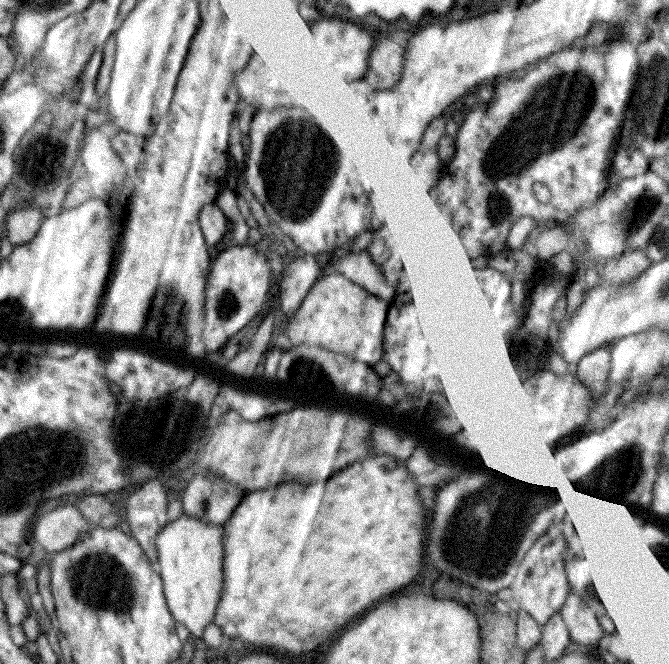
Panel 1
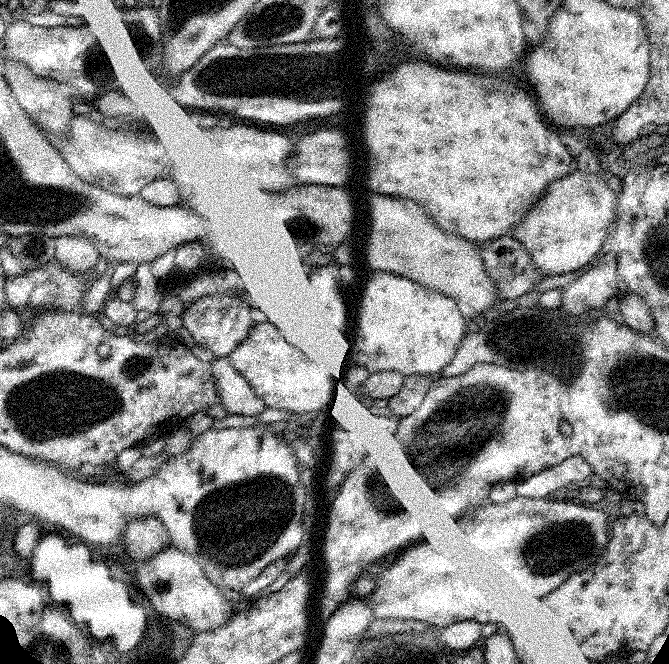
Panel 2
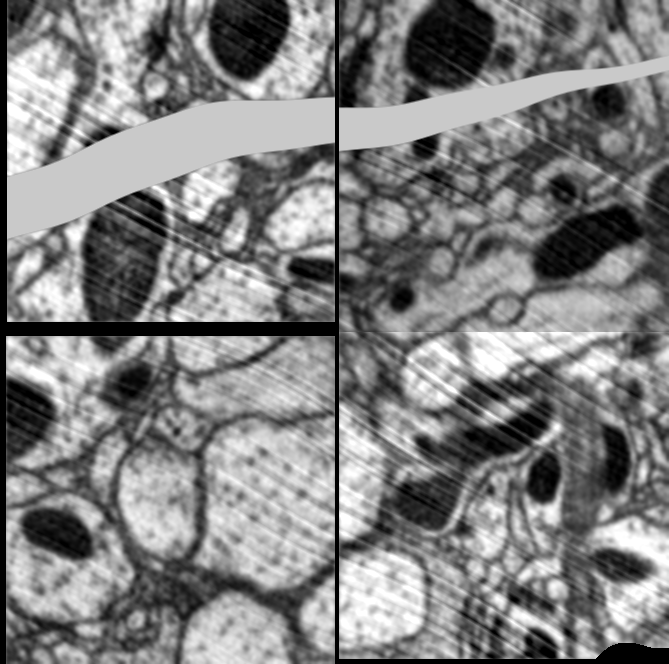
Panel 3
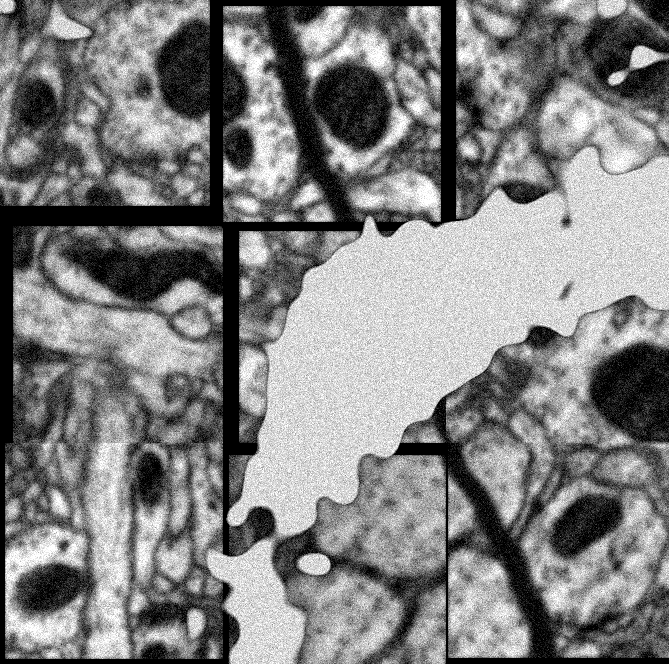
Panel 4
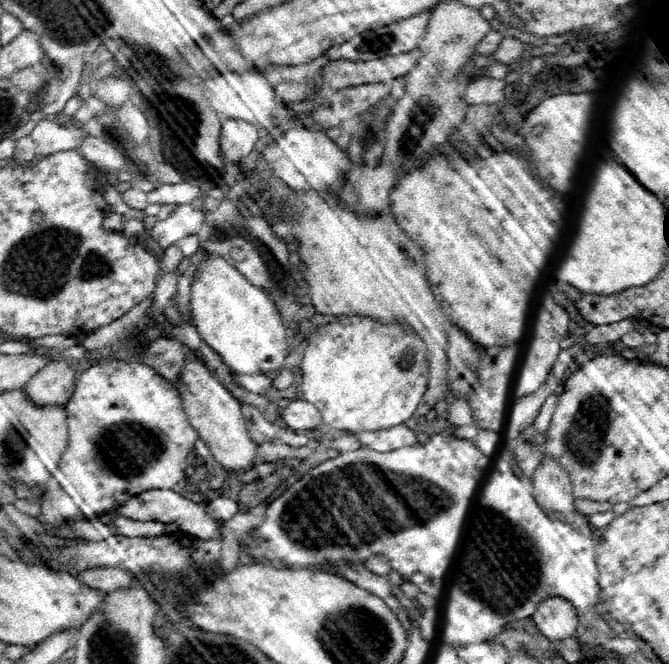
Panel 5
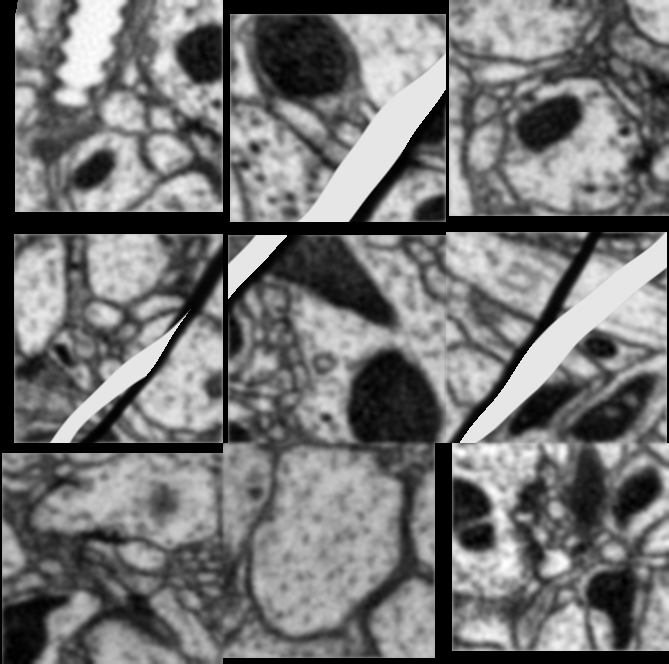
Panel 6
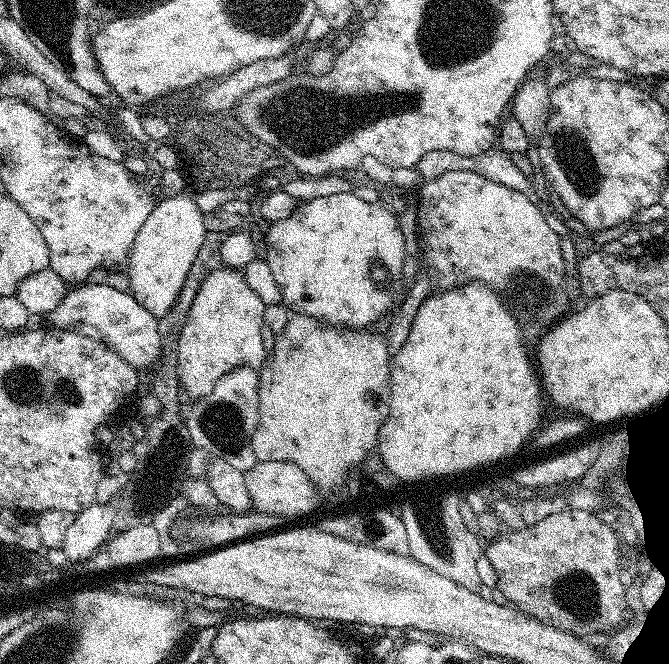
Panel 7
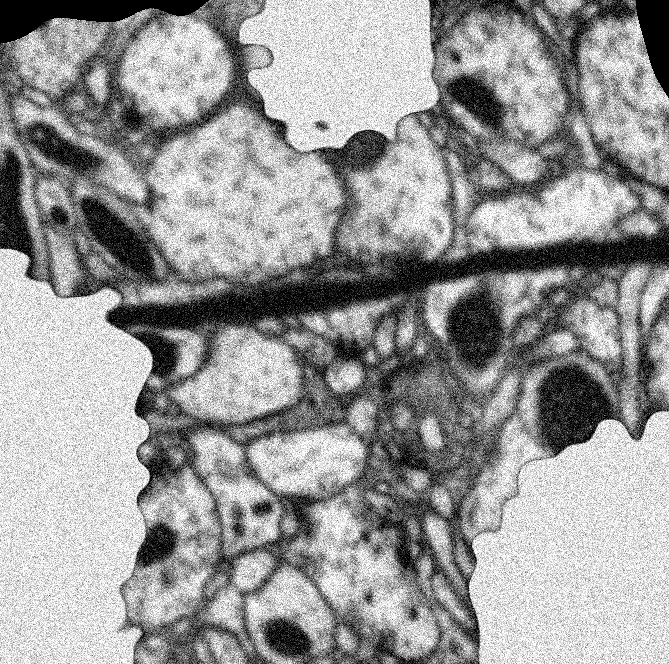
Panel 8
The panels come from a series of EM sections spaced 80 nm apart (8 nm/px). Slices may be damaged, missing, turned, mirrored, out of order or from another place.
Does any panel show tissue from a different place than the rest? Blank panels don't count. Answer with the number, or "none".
none

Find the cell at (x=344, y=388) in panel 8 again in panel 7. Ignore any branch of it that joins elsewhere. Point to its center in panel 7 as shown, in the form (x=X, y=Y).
(x=237, y=251)

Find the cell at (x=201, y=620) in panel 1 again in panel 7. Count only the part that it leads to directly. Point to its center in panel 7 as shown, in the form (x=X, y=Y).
(x=467, y=227)

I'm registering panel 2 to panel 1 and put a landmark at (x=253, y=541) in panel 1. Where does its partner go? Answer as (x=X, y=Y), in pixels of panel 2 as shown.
(x=504, y=208)

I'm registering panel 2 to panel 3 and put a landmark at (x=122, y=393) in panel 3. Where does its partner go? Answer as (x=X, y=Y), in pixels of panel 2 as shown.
(x=524, y=336)

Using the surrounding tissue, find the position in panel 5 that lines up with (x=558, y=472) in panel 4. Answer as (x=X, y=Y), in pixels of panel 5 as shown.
(x=528, y=441)

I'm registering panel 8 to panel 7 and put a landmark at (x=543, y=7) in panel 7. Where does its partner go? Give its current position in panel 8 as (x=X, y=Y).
(x=628, y=182)

